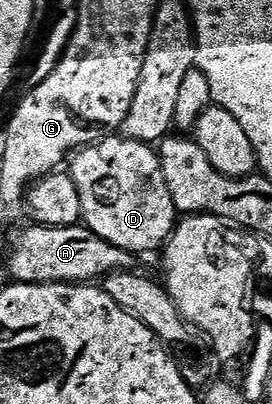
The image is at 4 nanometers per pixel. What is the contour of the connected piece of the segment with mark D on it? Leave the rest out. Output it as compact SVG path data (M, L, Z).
M128 135L105 137L79 150L71 165L70 176L82 203L80 216L96 236L128 253L152 253L156 248L157 252L172 236L178 214L160 170L157 150L151 144Z

